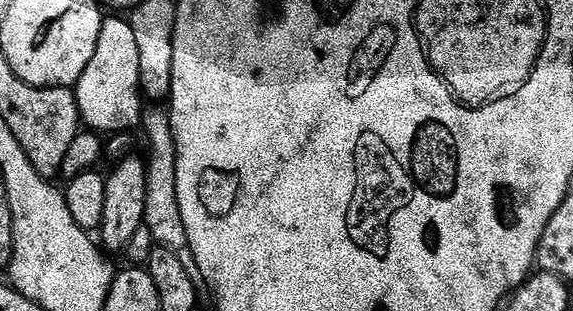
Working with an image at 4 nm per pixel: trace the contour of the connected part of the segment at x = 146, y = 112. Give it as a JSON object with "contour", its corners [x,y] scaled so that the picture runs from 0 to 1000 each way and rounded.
{"contour":[[[265,338],[250,354],[248,424],[251,421],[258,466],[262,473],[260,498],[255,498],[255,608],[253,608],[253,704],[250,727],[253,740],[264,749],[271,785],[307,810],[314,820],[330,810],[328,756],[321,733],[319,695],[314,691],[312,627],[307,617],[307,473],[304,415],[298,405],[295,354],[279,338]]]}

